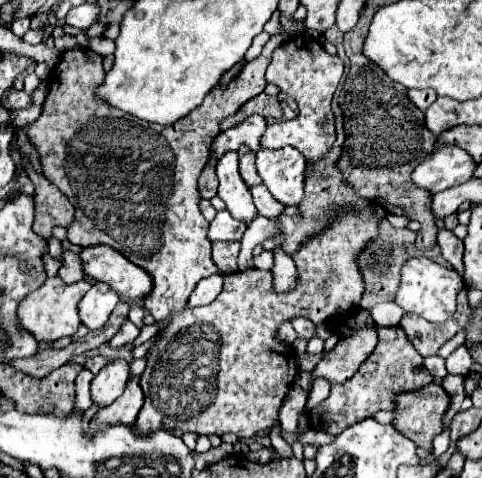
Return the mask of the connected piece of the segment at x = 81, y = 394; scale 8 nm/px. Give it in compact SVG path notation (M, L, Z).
M82 369L78 379L76 379L76 405L72 409L72 413L78 413L78 411L86 411L90 405L92 405L92 399L90 399L90 385L92 381L92 373L88 369Z

